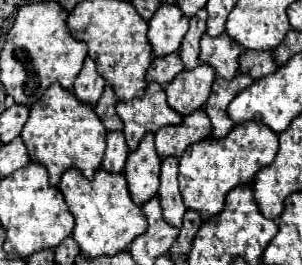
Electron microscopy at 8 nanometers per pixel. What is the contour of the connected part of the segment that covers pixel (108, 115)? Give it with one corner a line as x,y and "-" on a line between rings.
105,86
103,96
99,98
99,102
95,106
95,112
101,118
101,122
105,124
107,132
121,132
123,130
123,124
121,124
117,112
115,112
115,104
117,104
115,92
109,86

